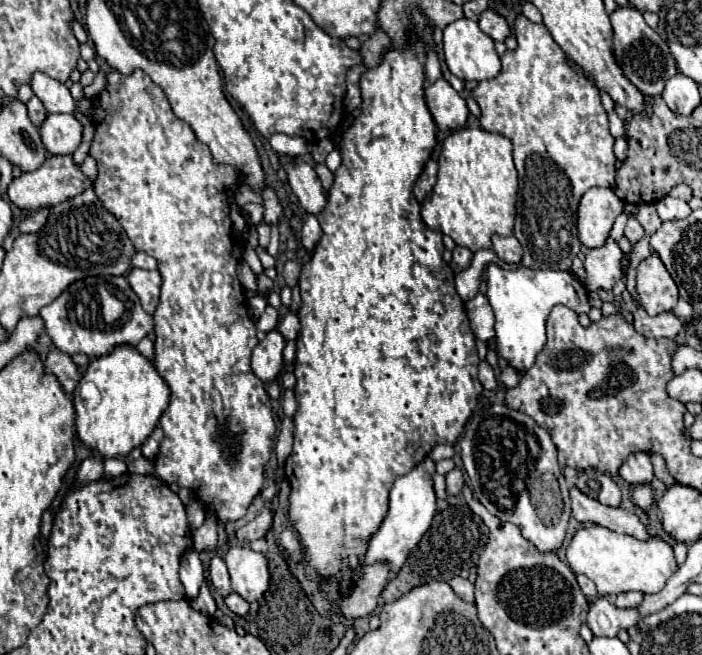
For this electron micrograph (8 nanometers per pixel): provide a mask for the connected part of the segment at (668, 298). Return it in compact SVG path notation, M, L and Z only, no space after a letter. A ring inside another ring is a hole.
M655 252L637 266L637 292L643 308L651 316L673 310L677 306L677 284L671 280L671 274L667 268L663 268L663 262L659 256L655 256Z

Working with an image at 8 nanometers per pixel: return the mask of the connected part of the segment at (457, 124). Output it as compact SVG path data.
M445 78L425 88L425 102L439 130L459 130L465 126L469 108Z

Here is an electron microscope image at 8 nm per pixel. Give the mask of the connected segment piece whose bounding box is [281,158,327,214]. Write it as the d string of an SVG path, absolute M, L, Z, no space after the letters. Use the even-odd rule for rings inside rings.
M281 158L281 164L287 170L291 190L297 196L299 204L309 214L319 214L327 206L327 198L313 166L305 162L293 162L289 158Z

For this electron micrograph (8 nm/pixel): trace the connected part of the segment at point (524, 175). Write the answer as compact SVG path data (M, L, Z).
M519 14L517 16L517 20L515 20L515 38L517 38L517 50L507 50L503 56L501 56L501 72L495 76L495 78L491 78L491 80L483 80L483 82L479 82L477 84L477 88L475 90L471 90L471 96L475 98L475 102L479 104L479 108L481 108L481 116L479 116L479 122L481 122L481 126L483 126L483 130L487 130L487 132L497 132L497 134L503 134L503 136L507 136L507 138L511 138L511 142L513 142L513 158L515 158L515 166L517 166L517 172L519 172L519 194L521 194L521 200L523 200L523 206L521 206L521 212L523 212L523 218L525 218L525 222L527 222L527 226L529 226L529 250L525 250L525 254L523 254L523 258L521 258L521 262L519 264L505 264L502 260L500 260L496 254L491 249L483 248L483 250L479 250L477 254L475 254L475 258L472 259L471 264L469 264L469 268L465 268L463 272L456 274L455 276L455 289L459 292L459 296L462 300L471 300L478 292L480 281L478 281L478 277L481 277L485 266L493 263L497 264L501 268L505 270L513 270L513 268L533 268L533 270L571 270L571 264L573 264L573 258L579 254L579 248L581 248L581 242L579 242L579 238L577 238L577 226L575 226L575 222L577 222L577 204L579 204L579 198L583 196L583 192L585 190L589 190L591 186L611 186L613 184L613 178L615 178L615 154L613 154L613 144L615 144L615 138L611 136L611 132L609 132L609 122L607 122L607 112L603 110L603 106L601 106L601 98L599 98L599 90L597 90L597 86L591 82L591 80L581 80L577 74L575 74L575 70L571 70L571 66L569 66L569 62L567 62L567 58L565 58L565 52L555 44L555 40L551 38L551 34L547 32L547 28L543 26L543 24L533 24L533 22L529 22L523 14Z

